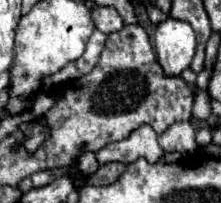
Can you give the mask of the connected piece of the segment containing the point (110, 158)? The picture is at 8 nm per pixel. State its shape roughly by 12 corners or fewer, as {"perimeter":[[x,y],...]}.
{"perimeter":[[148,125],[128,139],[96,153],[100,165],[128,165],[140,157],[158,163],[164,157],[158,135]]}

